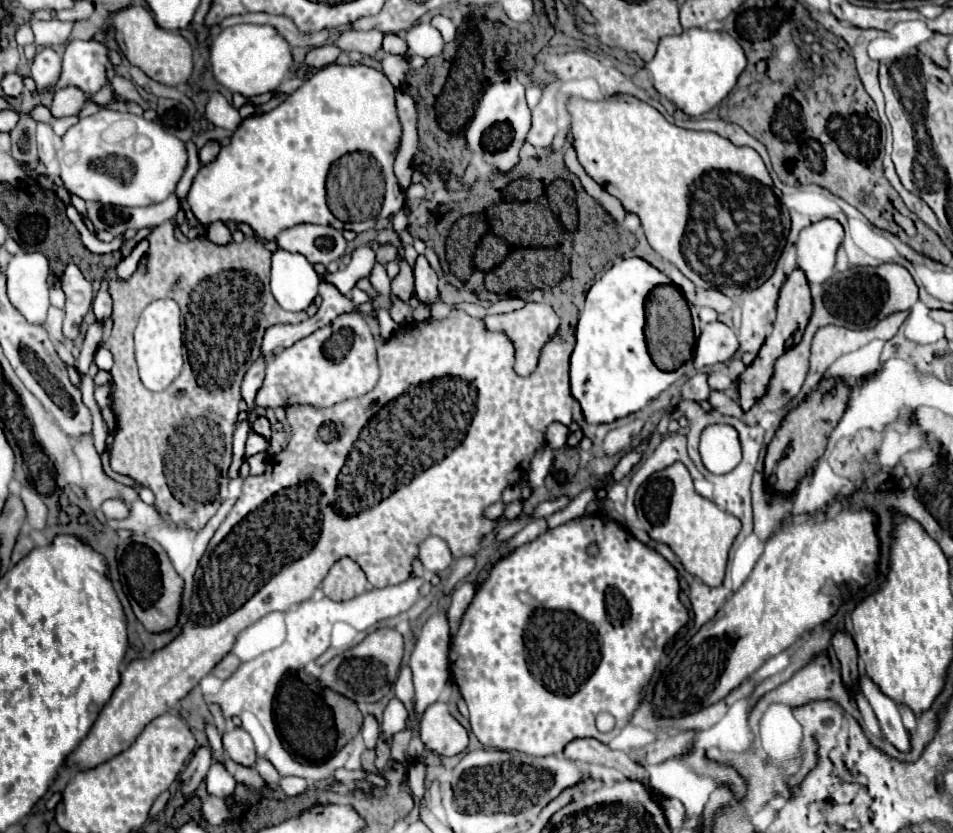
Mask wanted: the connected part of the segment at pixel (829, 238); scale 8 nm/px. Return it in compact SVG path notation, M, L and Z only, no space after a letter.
M822 219L800 233L796 241L796 267L804 271L810 287L830 279L842 239L844 229L834 219Z

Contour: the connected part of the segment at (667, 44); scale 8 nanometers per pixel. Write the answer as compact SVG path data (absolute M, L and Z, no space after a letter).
M690 29L682 35L664 37L658 43L654 59L646 65L652 73L656 91L690 117L700 117L716 107L736 85L744 67L744 51L728 33L704 29Z

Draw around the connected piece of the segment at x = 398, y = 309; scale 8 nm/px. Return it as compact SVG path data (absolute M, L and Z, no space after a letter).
M392 297L392 299L394 299L394 305L392 305L392 309L390 309L390 315L392 315L392 319L394 319L396 323L402 323L404 317L410 313L410 305L406 305L406 303L400 301L398 297Z

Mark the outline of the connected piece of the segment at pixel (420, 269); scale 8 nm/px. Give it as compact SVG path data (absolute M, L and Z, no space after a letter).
M418 257L416 267L414 267L414 293L424 305L434 305L440 301L440 291L438 291L438 275L434 269L428 265L426 257Z

